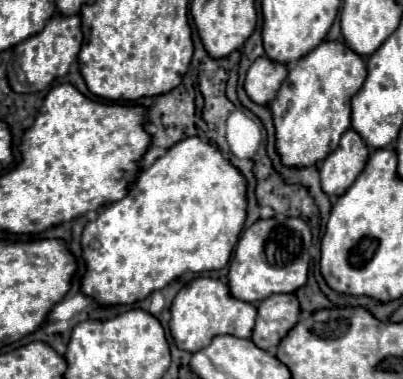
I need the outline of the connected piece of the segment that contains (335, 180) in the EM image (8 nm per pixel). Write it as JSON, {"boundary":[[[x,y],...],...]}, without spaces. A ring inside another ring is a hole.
{"boundary":[[[347,130],[335,152],[331,152],[319,166],[321,188],[327,196],[343,196],[365,168],[369,148],[355,130]]]}

